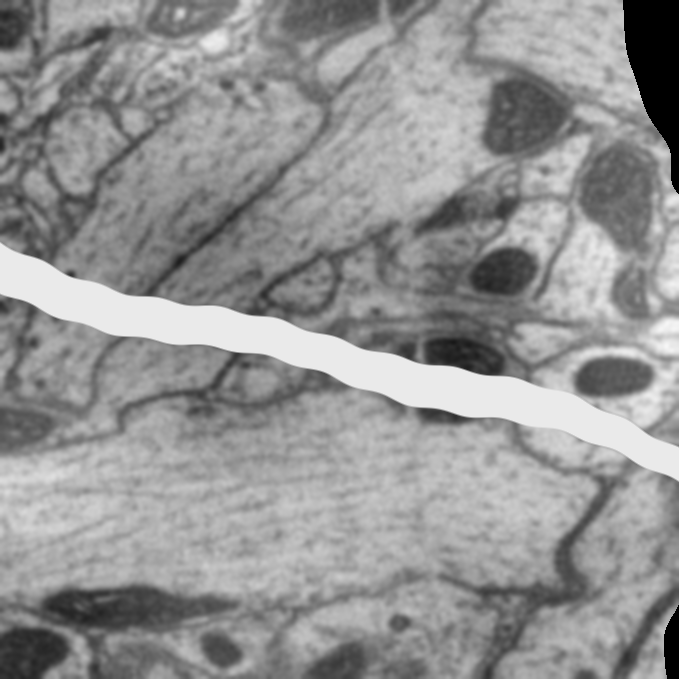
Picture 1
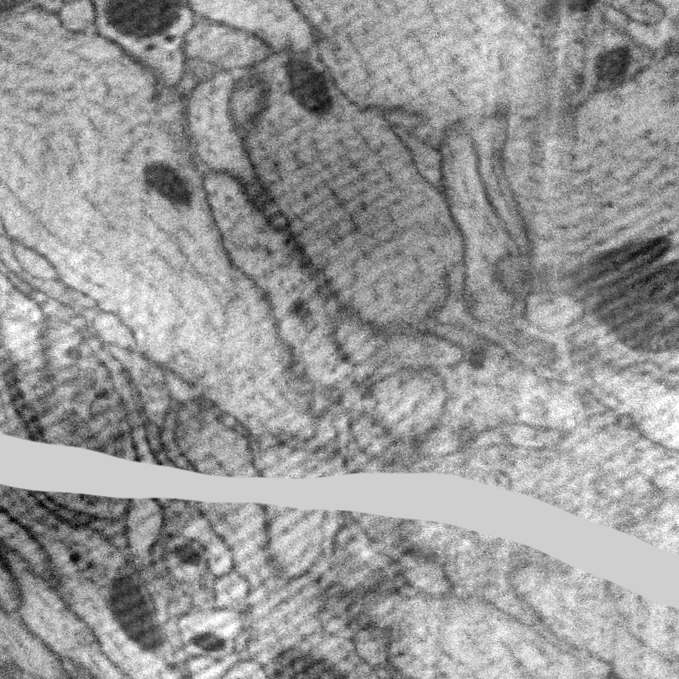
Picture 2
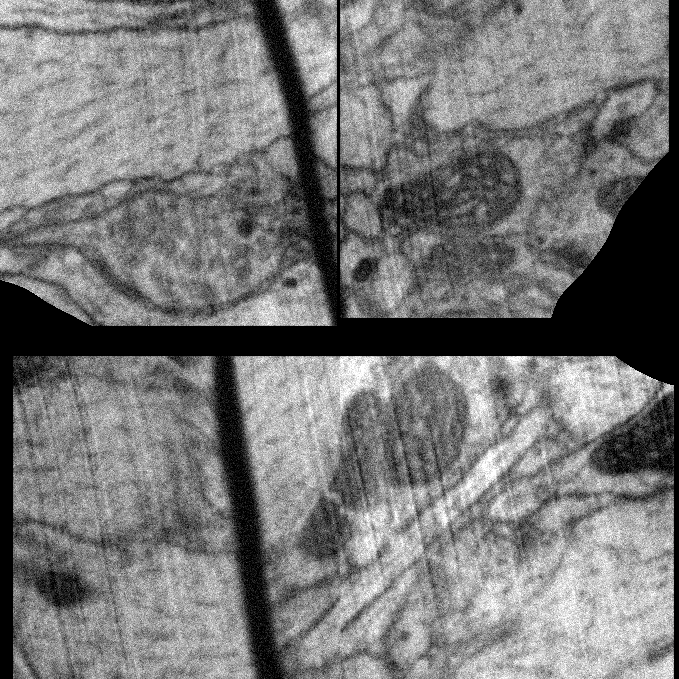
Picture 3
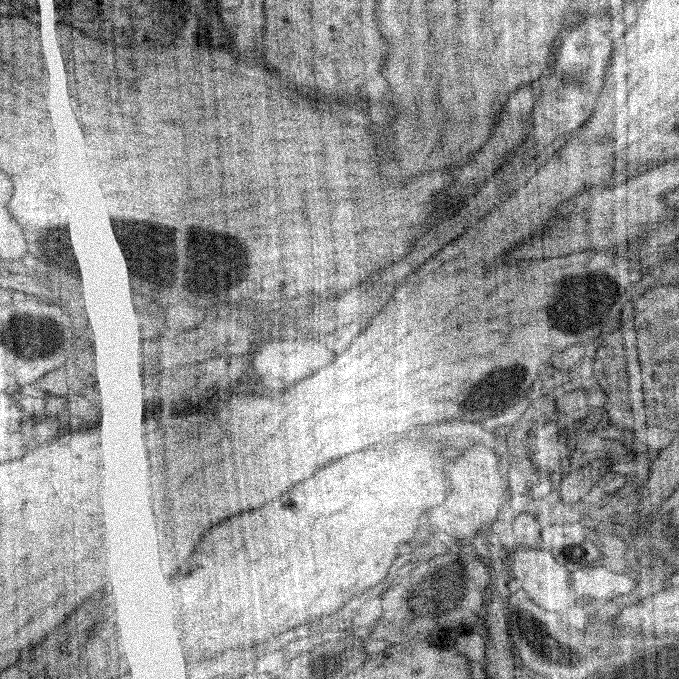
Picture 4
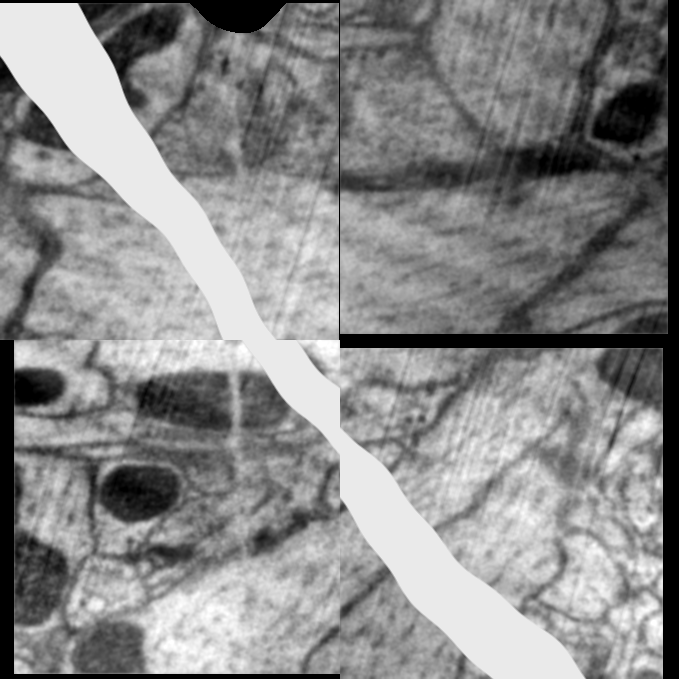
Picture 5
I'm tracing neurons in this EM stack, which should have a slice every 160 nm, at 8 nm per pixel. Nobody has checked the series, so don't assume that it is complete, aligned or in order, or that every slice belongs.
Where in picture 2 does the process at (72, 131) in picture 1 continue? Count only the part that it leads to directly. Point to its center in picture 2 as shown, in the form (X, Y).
(300, 516)

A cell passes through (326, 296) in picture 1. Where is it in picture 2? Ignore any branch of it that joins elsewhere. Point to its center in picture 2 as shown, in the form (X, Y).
(408, 402)

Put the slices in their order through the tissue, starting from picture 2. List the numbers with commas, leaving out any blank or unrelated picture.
2, 3, 4, 5, 1

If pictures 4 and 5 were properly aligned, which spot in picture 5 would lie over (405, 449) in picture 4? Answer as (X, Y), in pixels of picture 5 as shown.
(501, 530)

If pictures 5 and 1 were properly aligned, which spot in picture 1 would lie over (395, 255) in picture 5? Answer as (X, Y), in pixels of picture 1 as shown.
(263, 518)

